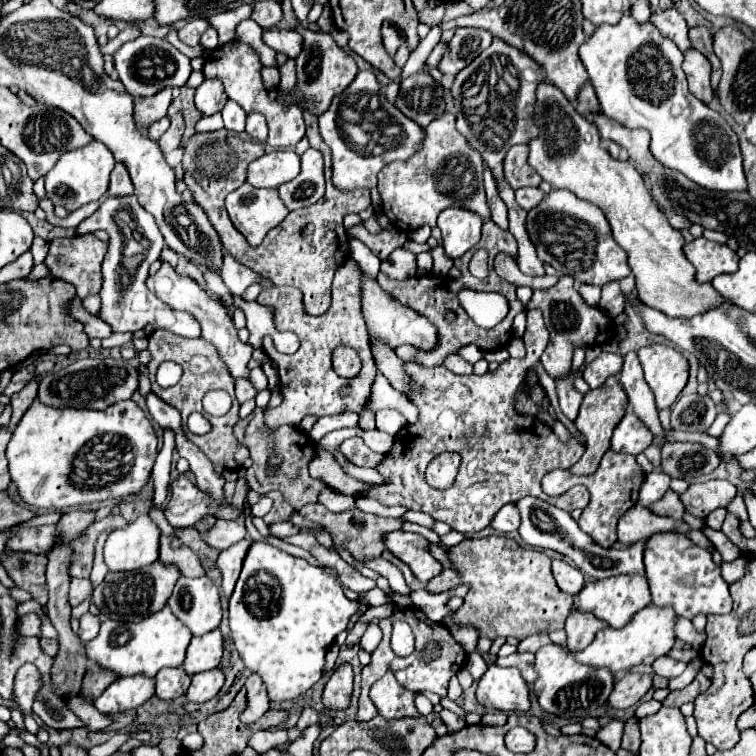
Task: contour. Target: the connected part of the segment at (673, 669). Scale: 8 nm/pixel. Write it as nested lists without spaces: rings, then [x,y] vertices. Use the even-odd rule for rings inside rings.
[[[660,656],[660,658],[652,664],[652,668],[654,668],[654,672],[656,672],[658,676],[674,678],[674,676],[680,676],[680,674],[684,672],[686,664],[680,662],[680,660],[674,660],[674,658],[670,658],[670,656]]]

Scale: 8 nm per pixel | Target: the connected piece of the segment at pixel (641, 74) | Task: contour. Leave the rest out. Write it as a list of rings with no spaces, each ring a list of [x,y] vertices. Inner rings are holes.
[[[626,14],[616,26],[598,26],[596,32],[580,46],[580,60],[588,70],[592,86],[596,86],[602,112],[628,128],[648,130],[652,136],[650,144],[652,156],[660,164],[682,172],[686,178],[708,190],[718,192],[746,190],[738,134],[720,112],[698,100],[688,90],[688,82],[682,72],[682,52],[672,40],[664,38],[650,22],[636,24],[634,18]]]

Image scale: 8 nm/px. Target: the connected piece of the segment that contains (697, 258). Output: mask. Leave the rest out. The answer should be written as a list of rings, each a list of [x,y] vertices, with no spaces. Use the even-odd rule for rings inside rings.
[[[704,236],[684,244],[684,254],[696,268],[696,282],[710,282],[714,276],[738,270],[738,256],[726,244],[710,242]]]

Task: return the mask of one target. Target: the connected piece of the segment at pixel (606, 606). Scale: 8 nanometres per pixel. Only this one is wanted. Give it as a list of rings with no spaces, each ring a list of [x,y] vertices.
[[[616,576],[616,578],[604,578],[604,580],[594,580],[586,584],[574,598],[572,610],[576,612],[590,612],[598,620],[606,622],[610,628],[624,628],[636,612],[640,612],[644,606],[648,606],[650,600],[650,590],[648,582],[644,576]]]

